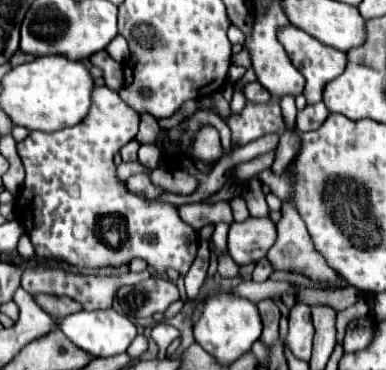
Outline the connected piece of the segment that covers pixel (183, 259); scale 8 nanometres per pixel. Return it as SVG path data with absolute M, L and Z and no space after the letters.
M102 86L96 88L96 102L86 120L58 132L30 132L26 140L18 142L18 154L22 158L26 178L16 198L16 220L30 236L38 260L54 260L78 268L118 268L130 264L132 258L142 258L158 274L166 274L168 268L176 270L180 276L188 274L198 252L197 231L182 222L178 206L152 202L132 194L116 172L114 154L136 136L138 122L140 114L130 110L116 92Z

